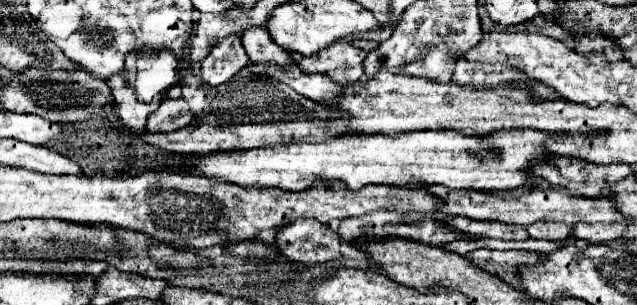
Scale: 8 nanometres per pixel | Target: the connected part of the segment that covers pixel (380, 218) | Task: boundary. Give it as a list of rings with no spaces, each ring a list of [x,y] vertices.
[[[373,211],[363,217],[349,217],[343,219],[339,225],[339,235],[343,241],[353,245],[351,241],[361,237],[361,235],[371,235],[373,239],[383,239],[383,237],[401,237],[401,239],[411,239],[411,241],[421,241],[421,243],[433,243],[433,245],[443,245],[451,243],[455,239],[479,239],[479,237],[493,237],[493,239],[529,239],[525,227],[521,225],[509,225],[509,223],[499,223],[499,221],[477,221],[471,217],[463,215],[443,215],[443,213],[393,213],[393,211]]]

